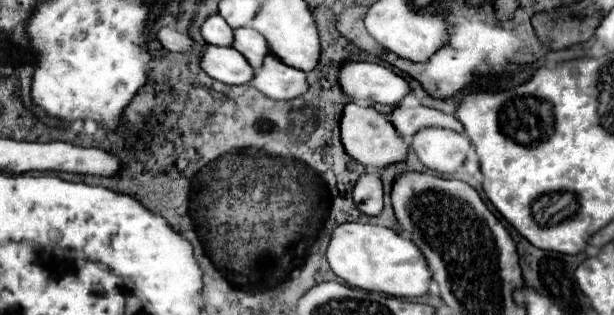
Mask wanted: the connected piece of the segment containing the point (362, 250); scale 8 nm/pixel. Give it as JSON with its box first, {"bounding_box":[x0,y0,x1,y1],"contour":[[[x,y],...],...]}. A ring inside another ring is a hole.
{"bounding_box":[326,222,432,298],"contour":[[[360,222],[340,224],[336,230],[332,230],[326,260],[330,264],[330,270],[354,288],[382,292],[396,298],[416,298],[430,290],[432,274],[426,266],[426,258],[412,240],[400,236],[390,228]]]}

